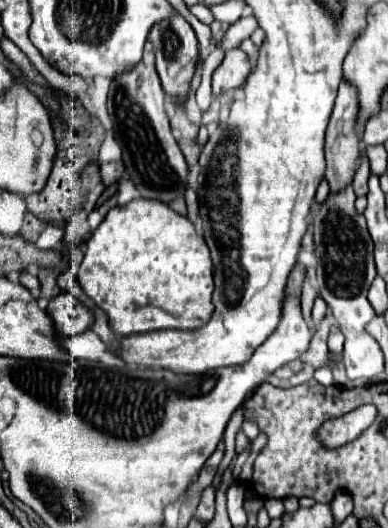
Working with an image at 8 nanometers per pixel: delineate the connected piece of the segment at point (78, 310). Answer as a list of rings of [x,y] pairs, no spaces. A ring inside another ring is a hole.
[[[61,292],[59,296],[49,300],[47,314],[53,320],[57,336],[61,340],[85,332],[93,324],[93,314],[79,304],[69,292]]]

